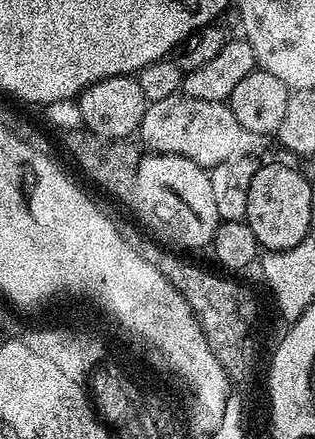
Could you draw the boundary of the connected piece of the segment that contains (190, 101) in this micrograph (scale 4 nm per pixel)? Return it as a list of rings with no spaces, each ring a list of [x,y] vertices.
[[[180,93],[148,103],[137,136],[148,153],[183,155],[208,170],[225,160],[258,157],[269,142],[268,135],[243,128],[228,103],[197,100]]]

